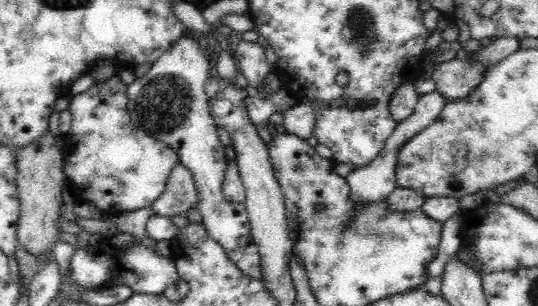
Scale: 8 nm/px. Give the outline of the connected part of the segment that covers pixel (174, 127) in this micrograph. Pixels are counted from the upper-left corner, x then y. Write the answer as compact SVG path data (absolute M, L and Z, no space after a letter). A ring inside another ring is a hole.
M188 32L179 37L167 51L157 59L155 63L141 78L135 79L127 88L127 110L131 124L141 131L155 138L158 142L163 142L177 153L179 162L183 167L191 172L191 179L195 184L197 192L197 209L202 216L202 223L206 227L207 233L215 240L227 254L227 258L233 261L241 273L249 277L262 280L261 256L259 248L253 239L252 227L243 203L231 203L225 199L222 192L222 183L225 179L225 172L229 159L225 154L225 146L221 145L217 138L217 126L212 117L210 104L207 103L207 94L204 91L205 81L209 77L209 63L206 51L203 50L205 41L202 37Z

